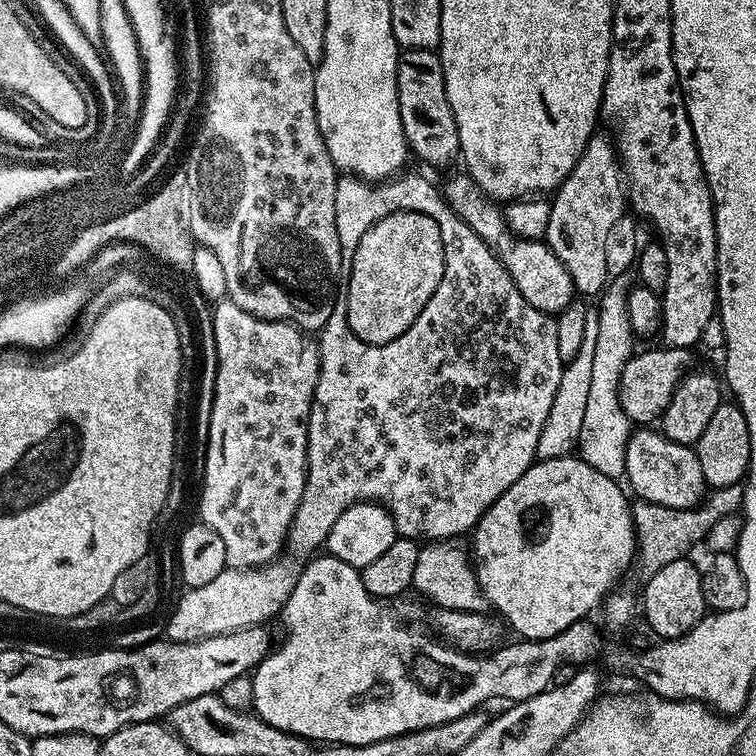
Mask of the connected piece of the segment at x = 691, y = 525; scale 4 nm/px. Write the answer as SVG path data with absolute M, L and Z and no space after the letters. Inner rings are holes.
M741 483L731 484L726 488L713 489L704 501L688 509L664 507L662 504L638 502L631 507L636 543L636 560L649 576L661 569L663 565L683 559L692 542L700 541L726 514L736 513L744 500L744 487Z

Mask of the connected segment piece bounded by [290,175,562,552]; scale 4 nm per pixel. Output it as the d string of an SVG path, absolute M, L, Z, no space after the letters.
M403 176L391 182L381 183L379 186L356 178L337 179L334 222L338 226L341 261L351 262L362 234L366 234L366 230L377 224L382 216L389 216L401 210L425 212L427 216L434 218L434 222L438 222L442 234L444 243L442 282L438 282L438 290L434 290L422 314L418 314L418 318L401 336L385 344L362 343L350 330L348 313L340 306L332 311L331 318L319 329L320 378L316 383L316 399L312 402L312 412L308 416L308 481L304 484L304 496L300 500L300 508L290 529L290 546L298 552L312 552L319 544L321 547L327 541L334 522L338 522L340 515L357 502L383 504L392 513L397 533L401 537L417 542L440 542L445 539L443 536L456 536L467 528L468 531L475 529L476 523L487 508L499 496L506 494L506 490L514 486L514 482L518 482L518 478L522 478L524 471L537 459L536 447L542 434L542 426L550 414L552 405L558 400L562 361L558 354L558 330L555 319L549 313L530 306L530 302L522 298L518 286L500 263L497 253L493 249L492 252L488 249L491 248L489 241L482 239L464 220L460 220L452 213L437 185L435 188L424 176Z

